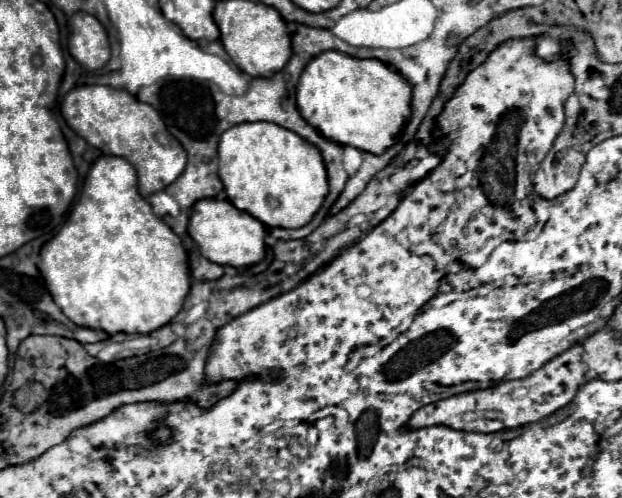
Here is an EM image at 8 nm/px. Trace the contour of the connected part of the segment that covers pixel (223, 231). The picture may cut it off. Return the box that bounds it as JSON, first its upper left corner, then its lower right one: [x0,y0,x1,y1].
[188,199,266,267]

